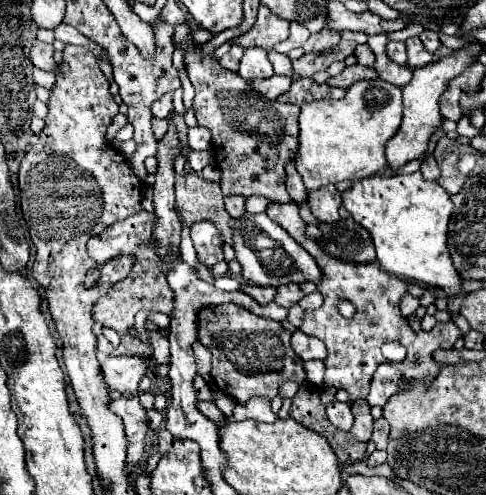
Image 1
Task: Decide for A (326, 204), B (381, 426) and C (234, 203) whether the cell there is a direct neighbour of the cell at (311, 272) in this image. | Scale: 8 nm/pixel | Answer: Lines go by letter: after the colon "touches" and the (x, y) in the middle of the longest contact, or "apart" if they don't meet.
A: apart
B: apart
C: touches (240, 217)

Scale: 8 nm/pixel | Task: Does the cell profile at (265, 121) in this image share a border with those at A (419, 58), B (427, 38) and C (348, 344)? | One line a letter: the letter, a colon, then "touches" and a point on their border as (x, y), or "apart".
A: apart
B: apart
C: touches (280, 202)

